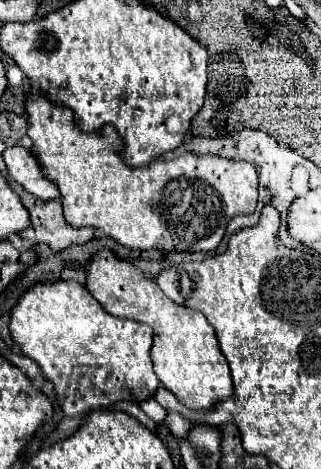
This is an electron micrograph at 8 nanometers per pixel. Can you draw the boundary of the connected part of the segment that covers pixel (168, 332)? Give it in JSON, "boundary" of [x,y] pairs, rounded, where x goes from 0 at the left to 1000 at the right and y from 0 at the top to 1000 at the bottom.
{"boundary":[[[315,531],[283,548],[265,612],[333,667],[477,697],[470,765],[483,800],[589,872],[657,872],[676,855],[726,842],[707,765],[688,757],[670,701],[645,689],[632,667],[533,642],[495,616],[483,595],[458,591],[402,557],[371,552],[340,531]]]}

